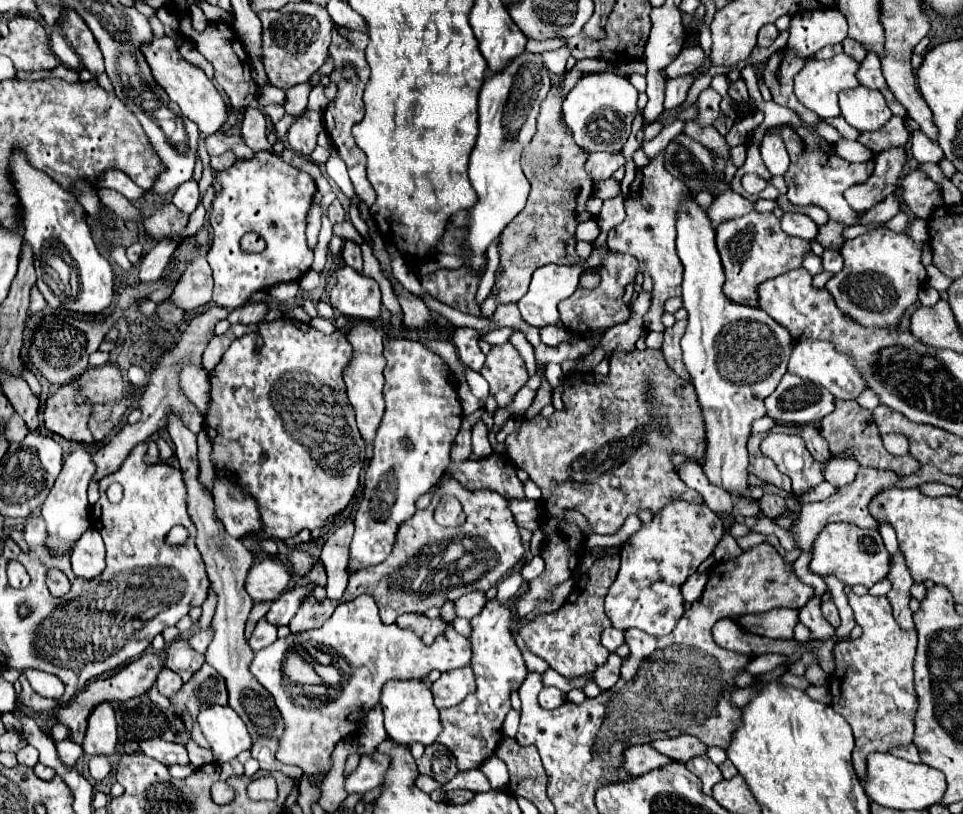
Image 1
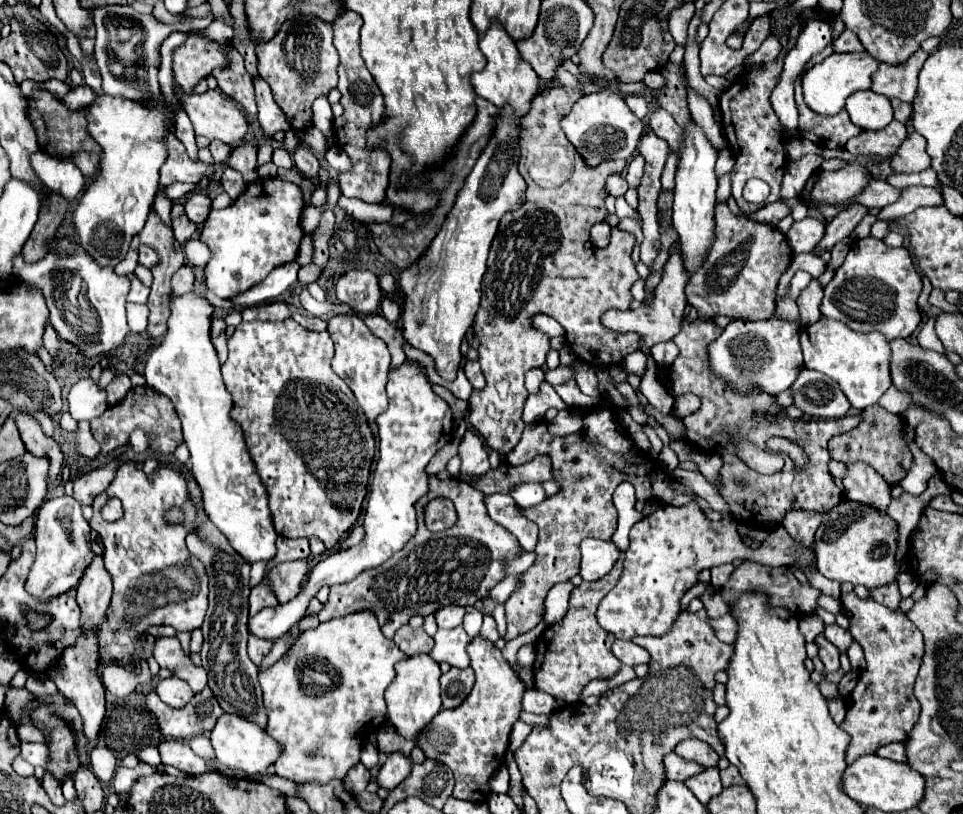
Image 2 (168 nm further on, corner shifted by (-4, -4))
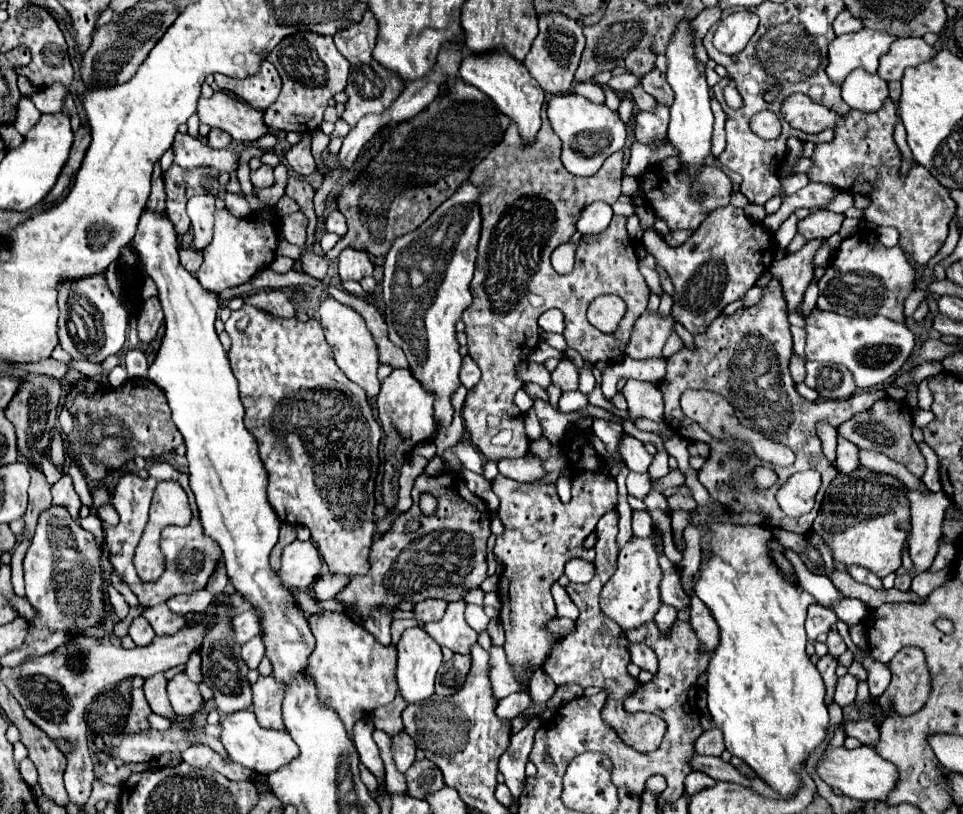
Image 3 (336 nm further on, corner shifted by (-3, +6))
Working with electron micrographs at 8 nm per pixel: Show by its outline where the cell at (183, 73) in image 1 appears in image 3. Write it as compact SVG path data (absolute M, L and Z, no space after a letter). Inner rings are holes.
M215 92L209 100L199 98L197 114L203 124L221 128L239 142L255 142L269 132L263 110L257 110L225 92Z

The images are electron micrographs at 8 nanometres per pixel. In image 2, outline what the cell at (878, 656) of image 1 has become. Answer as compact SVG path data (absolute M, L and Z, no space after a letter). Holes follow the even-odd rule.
M850 592L842 594L842 606L850 620L850 634L862 644L866 654L866 670L858 676L858 684L848 696L846 718L840 724L840 728L852 736L846 750L846 762L852 764L860 756L876 754L880 746L908 740L920 716L920 704L912 694L912 686L922 662L924 640L906 614L892 612L876 600L860 600Z

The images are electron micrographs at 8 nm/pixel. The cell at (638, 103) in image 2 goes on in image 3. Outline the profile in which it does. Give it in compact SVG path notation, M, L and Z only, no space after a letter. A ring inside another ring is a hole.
M623 98L623 100L621 100L621 106L619 106L619 118L623 118L623 120L621 120L623 124L629 124L629 120L633 118L633 110L635 110L633 100Z

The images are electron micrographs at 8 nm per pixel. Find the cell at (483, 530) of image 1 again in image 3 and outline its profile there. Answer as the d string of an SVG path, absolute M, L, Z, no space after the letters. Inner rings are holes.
M443 472L439 476L421 474L413 486L413 506L403 512L395 526L375 540L371 546L371 568L365 576L353 576L351 582L339 592L339 600L347 610L363 614L363 626L381 644L391 644L389 608L399 602L419 602L427 598L443 598L447 602L461 600L467 590L477 588L487 578L487 538L489 532L489 510L481 498L471 494L457 472ZM421 494L431 494L437 500L437 510L425 516L419 508ZM407 520L419 520L421 528L413 534L405 534L403 526Z

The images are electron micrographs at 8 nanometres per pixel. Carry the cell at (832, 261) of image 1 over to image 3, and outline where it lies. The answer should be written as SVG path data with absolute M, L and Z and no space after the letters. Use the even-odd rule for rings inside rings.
M811 282L805 292L805 298L803 298L803 308L801 308L801 314L803 316L809 316L815 308L817 308L817 299L819 297L819 289L817 282Z

